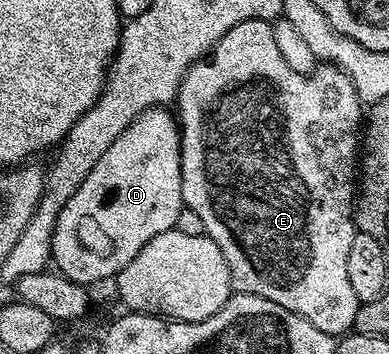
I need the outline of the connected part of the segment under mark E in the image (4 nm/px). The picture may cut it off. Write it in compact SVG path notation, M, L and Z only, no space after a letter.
M262 19L244 20L236 24L214 45L207 57L193 62L183 76L176 95L176 117L182 135L182 201L185 209L196 212L204 223L207 238L224 252L228 260L230 289L240 294L264 296L288 312L296 312L331 336L342 336L353 331L356 312L360 305L352 284L348 281L348 248L356 233L354 207L356 205L356 163L360 158L360 127L364 122L364 103L354 90L353 80L345 70L329 64L319 65L311 74L292 72L284 64L284 56L276 48L276 36L270 22Z

